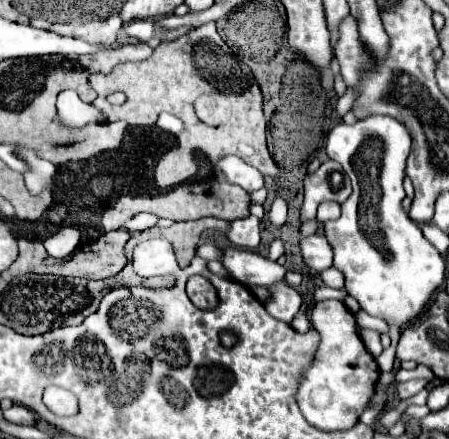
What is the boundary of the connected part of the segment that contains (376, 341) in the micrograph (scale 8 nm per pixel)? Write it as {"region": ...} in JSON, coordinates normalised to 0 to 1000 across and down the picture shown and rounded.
{"region":[[[806,752],[802,770],[806,770],[813,790],[820,793],[820,802],[824,802],[833,815],[851,802],[851,788],[846,788],[846,761],[842,761],[842,756],[833,756],[833,752]]]}

